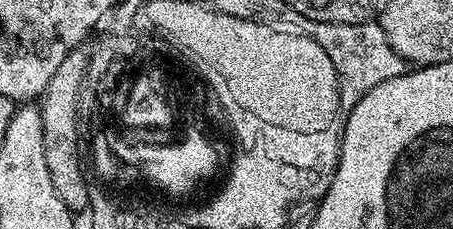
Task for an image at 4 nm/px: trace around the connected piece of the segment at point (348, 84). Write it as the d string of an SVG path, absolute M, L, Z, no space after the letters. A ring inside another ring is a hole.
M313 21L310 35L325 48L337 72L337 81L343 82L343 109L354 108L362 98L378 83L386 83L386 79L401 77L406 71L406 63L394 47L386 39L382 27L376 21L362 23L330 23L329 21Z

